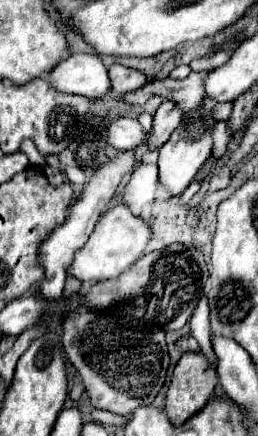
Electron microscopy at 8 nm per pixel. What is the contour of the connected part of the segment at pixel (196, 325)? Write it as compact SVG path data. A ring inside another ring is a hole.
M202 295L199 300L199 305L193 313L193 319L191 319L191 335L199 341L201 345L201 351L211 359L215 361L215 353L211 349L211 327L209 327L209 304L205 295Z

